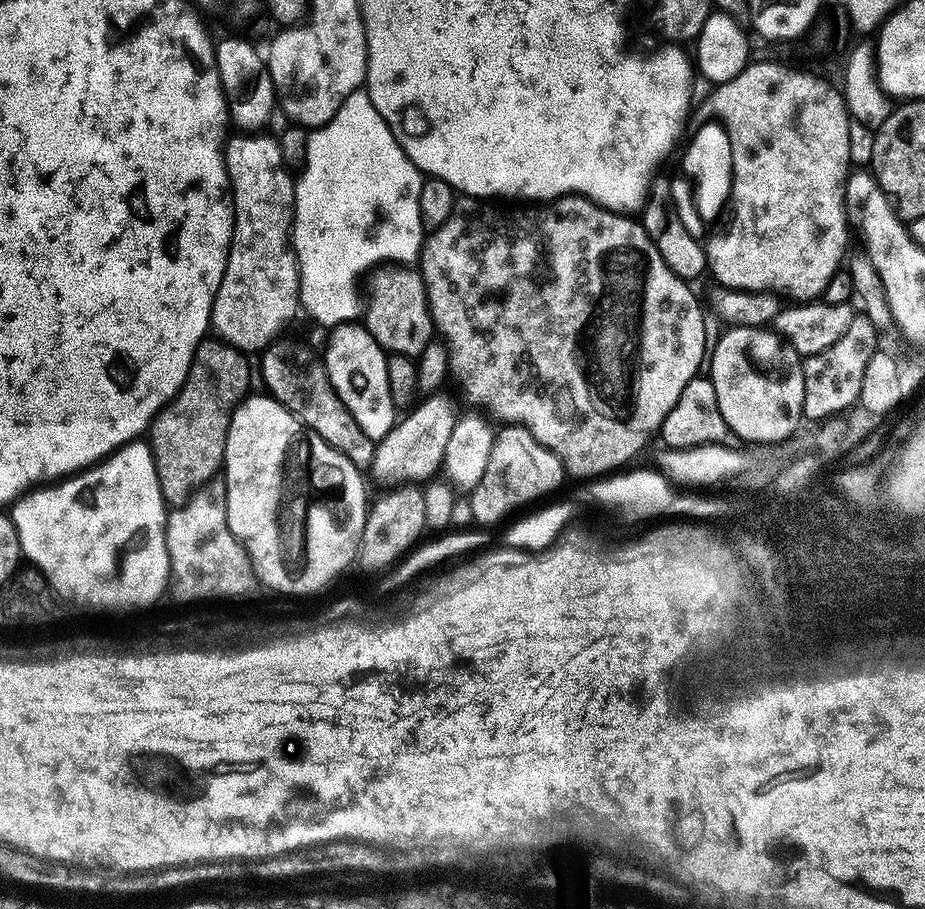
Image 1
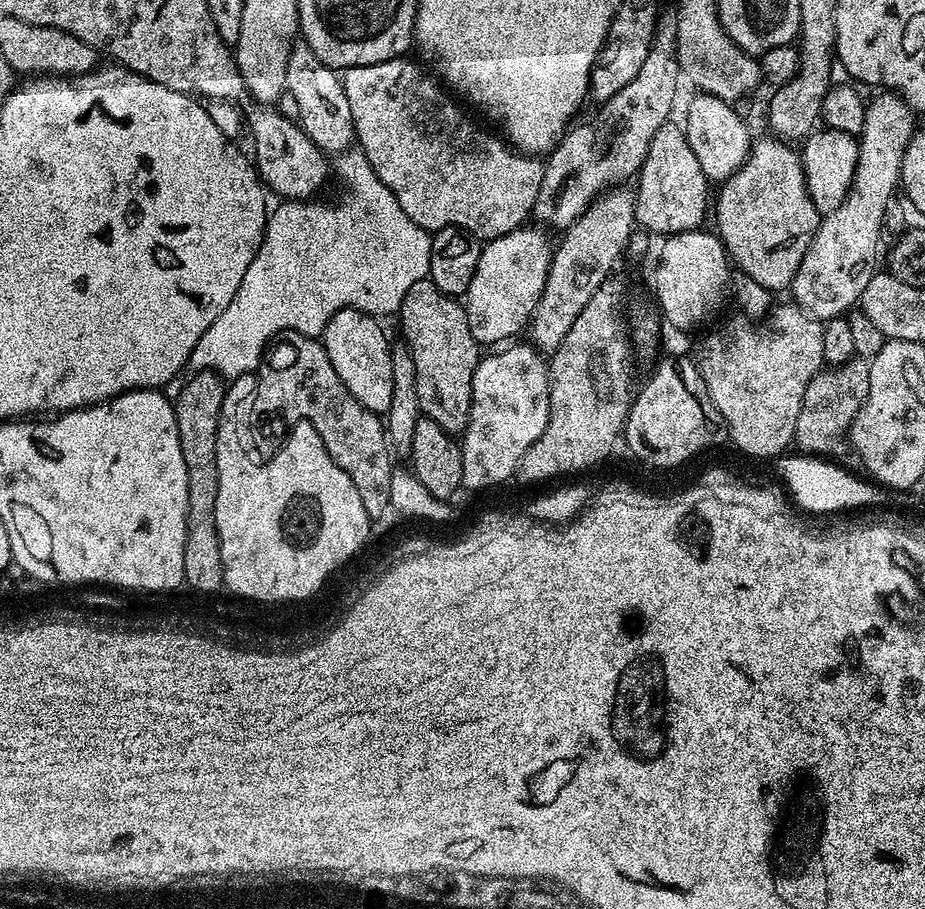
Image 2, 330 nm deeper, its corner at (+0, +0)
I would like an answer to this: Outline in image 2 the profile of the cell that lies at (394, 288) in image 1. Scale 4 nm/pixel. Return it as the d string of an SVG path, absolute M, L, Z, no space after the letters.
M431 278L414 282L406 290L398 313L400 328L418 370L418 402L420 411L438 422L447 432L463 433L470 418L474 370L482 358L481 345L470 334L463 303L457 297L442 294Z

